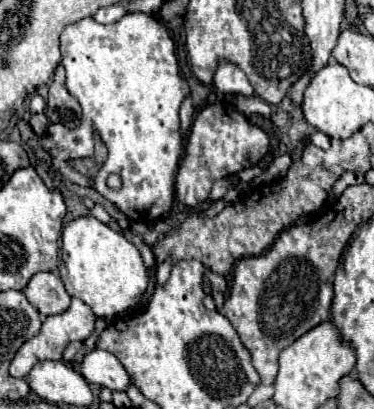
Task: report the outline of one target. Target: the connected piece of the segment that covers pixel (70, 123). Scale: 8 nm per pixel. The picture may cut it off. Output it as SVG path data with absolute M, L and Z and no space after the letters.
M58 64L52 84L50 84L50 92L48 92L48 100L46 100L46 116L50 122L60 122L68 128L76 128L80 124L80 116L82 116L80 104L66 90L62 64Z

